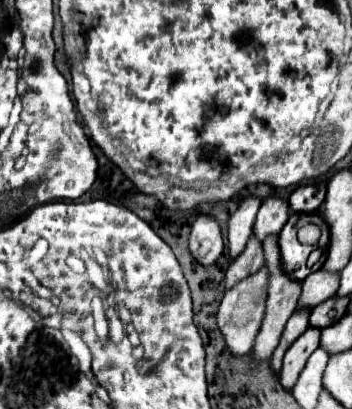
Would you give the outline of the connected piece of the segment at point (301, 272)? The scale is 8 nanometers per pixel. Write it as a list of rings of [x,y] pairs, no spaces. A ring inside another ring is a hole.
[[[294,212],[290,214],[286,226],[280,232],[280,252],[282,252],[282,266],[284,270],[294,278],[294,280],[304,280],[308,274],[316,272],[322,268],[322,264],[308,264],[308,256],[320,246],[326,248],[328,246],[328,238],[330,238],[330,230],[328,224],[324,220],[324,216],[320,212]],[[304,224],[316,224],[322,230],[320,242],[314,246],[306,246],[298,240],[298,230]]]

